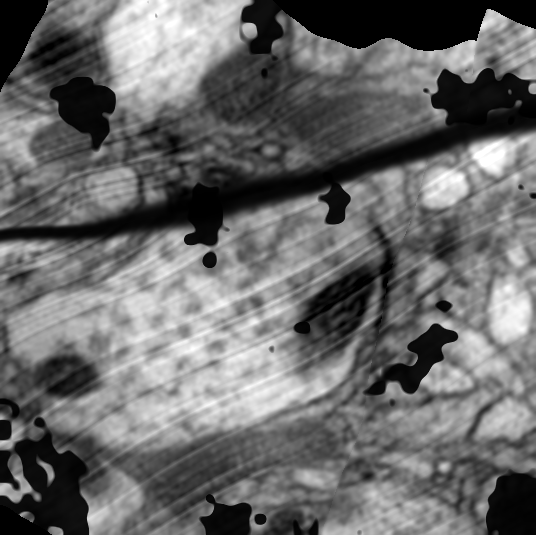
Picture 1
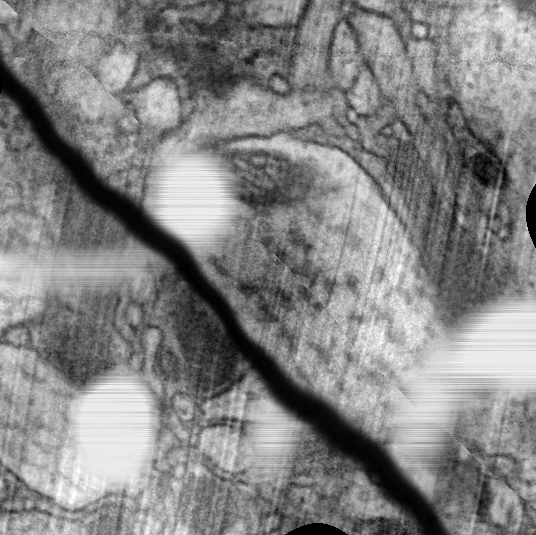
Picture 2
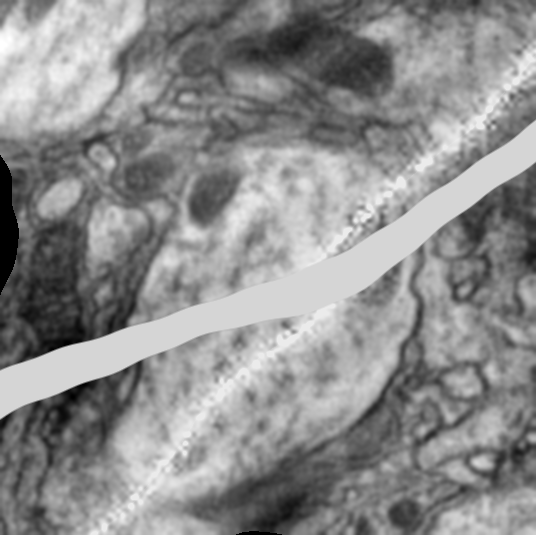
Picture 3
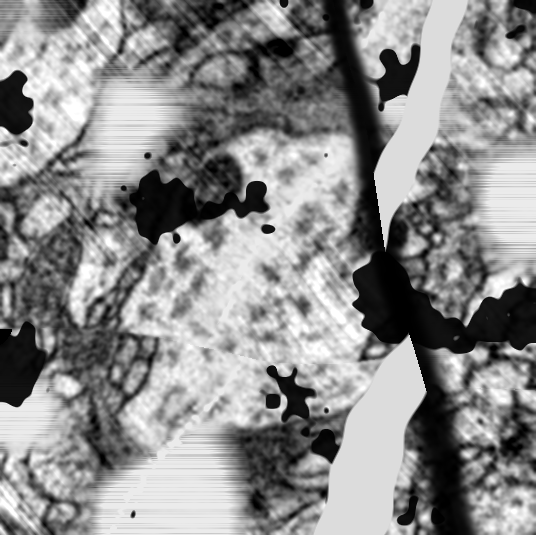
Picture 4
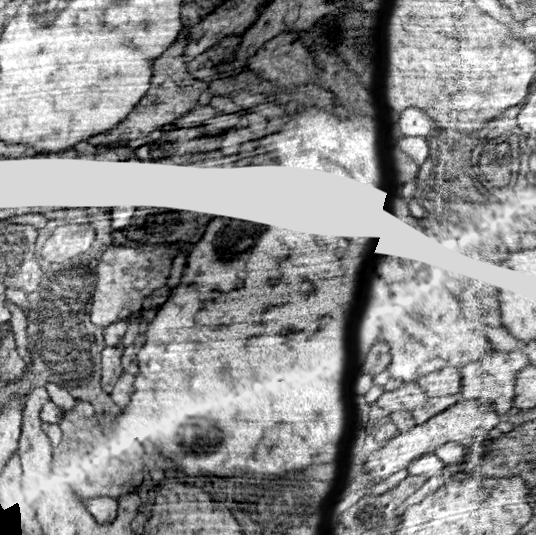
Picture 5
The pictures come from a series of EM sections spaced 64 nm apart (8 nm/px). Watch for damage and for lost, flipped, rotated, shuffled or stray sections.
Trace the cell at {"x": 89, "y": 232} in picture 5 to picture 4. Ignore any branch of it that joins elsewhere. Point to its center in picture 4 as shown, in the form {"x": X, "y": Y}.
{"x": 50, "y": 209}

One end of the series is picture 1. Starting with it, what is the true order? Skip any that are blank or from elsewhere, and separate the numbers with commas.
1, 2, 3, 5, 4

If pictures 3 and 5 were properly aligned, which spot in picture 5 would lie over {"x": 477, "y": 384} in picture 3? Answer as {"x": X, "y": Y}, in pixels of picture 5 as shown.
{"x": 453, "y": 383}

